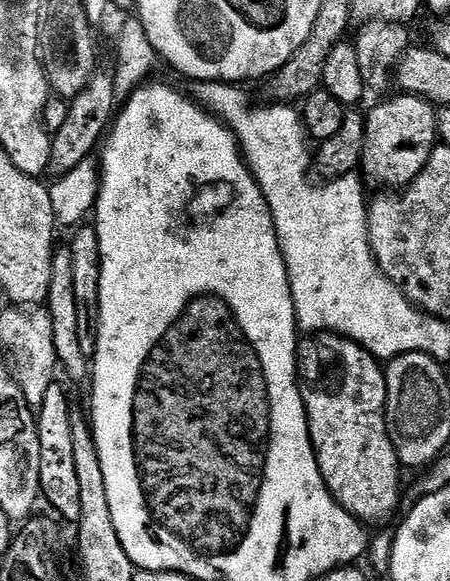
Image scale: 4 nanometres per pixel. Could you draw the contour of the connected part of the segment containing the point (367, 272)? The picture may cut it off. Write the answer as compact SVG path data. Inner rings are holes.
M258 170L254 177L270 209L274 235L278 238L282 259L286 262L296 326L302 332L325 332L338 334L342 338L352 338L358 346L362 346L379 360L393 360L408 354L425 354L430 350L430 346L422 346L422 338L418 338L418 346L410 346L410 334L426 330L422 322L430 322L433 316L423 314L379 270L378 262L370 251L368 201L362 195L362 186L357 182L357 177L347 176L318 184L318 194L314 194L315 188L306 190L302 182L278 182L278 178L270 178L266 170Z

